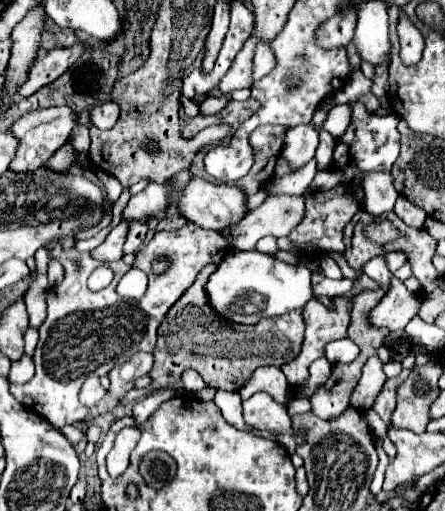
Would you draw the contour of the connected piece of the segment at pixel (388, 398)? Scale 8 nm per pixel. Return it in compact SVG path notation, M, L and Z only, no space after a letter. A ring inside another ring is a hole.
M403 370L397 378L393 378L393 380L387 380L385 382L385 386L383 386L383 390L381 390L381 394L377 396L377 400L375 400L375 412L381 416L381 420L387 424L387 428L391 426L389 424L389 418L391 418L391 412L395 410L395 388L397 388L397 384L401 384L405 378L409 376L409 370Z

